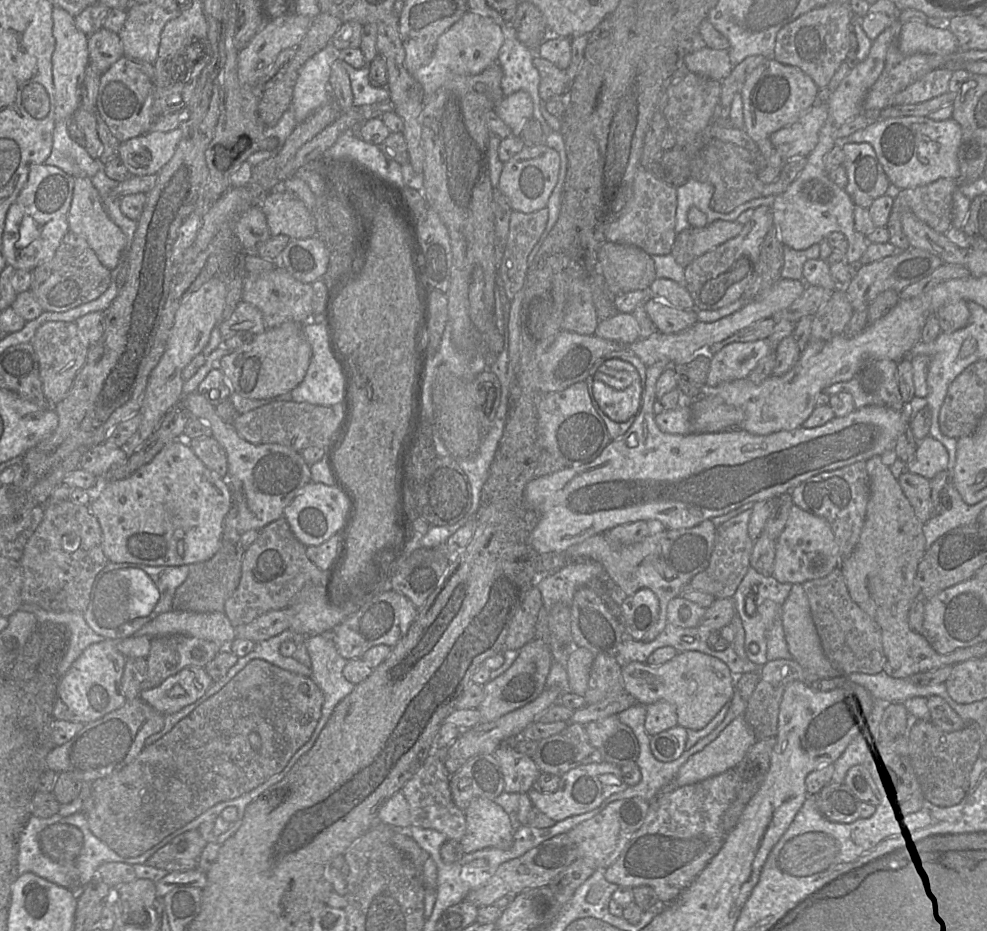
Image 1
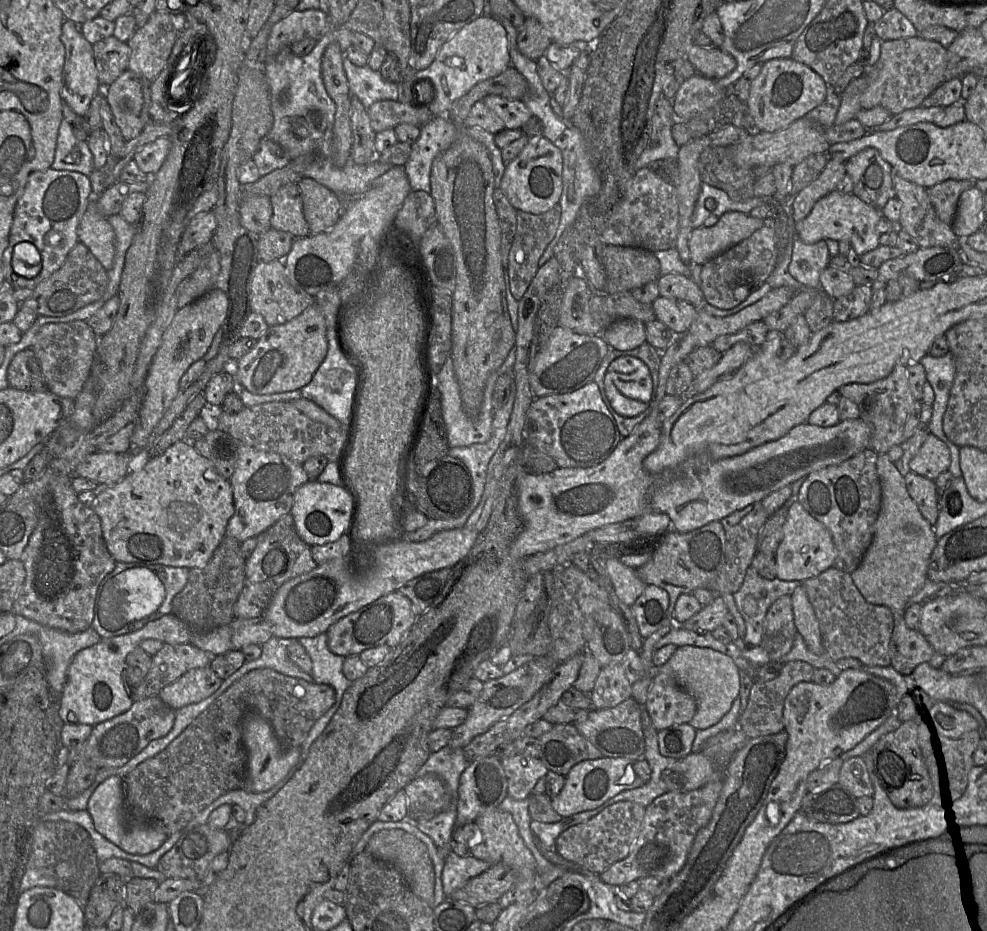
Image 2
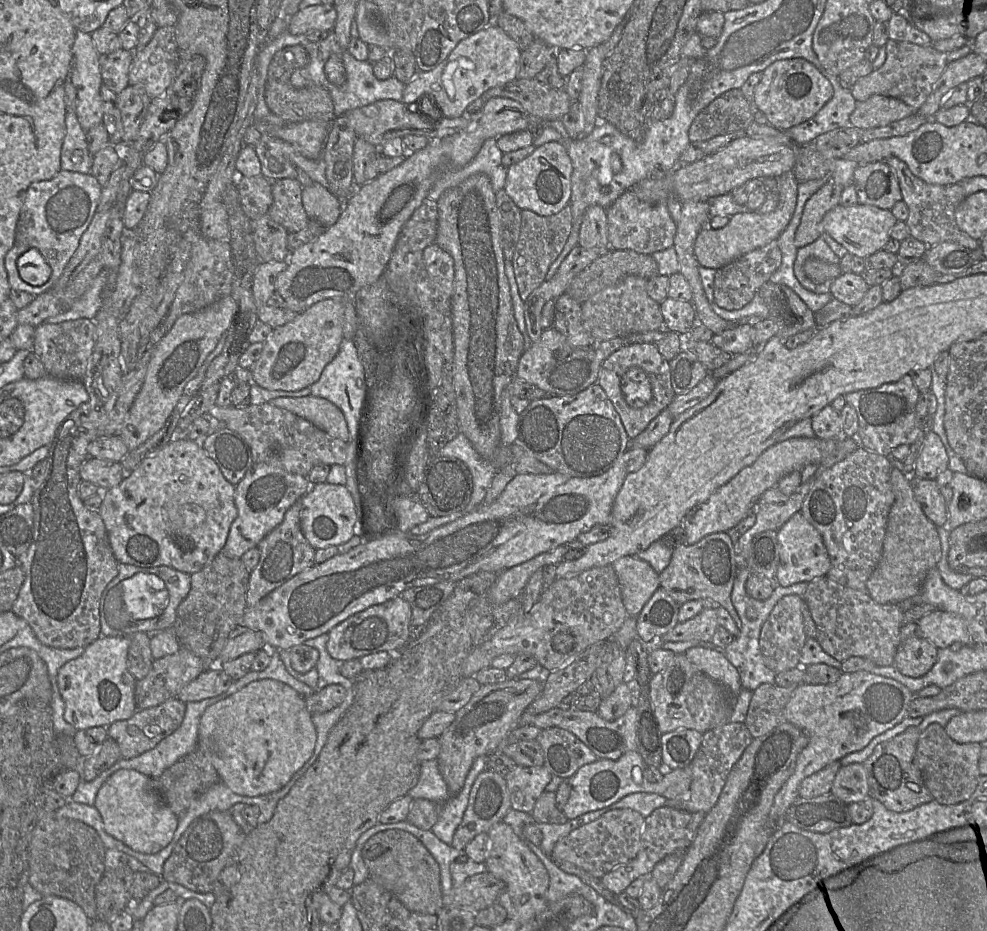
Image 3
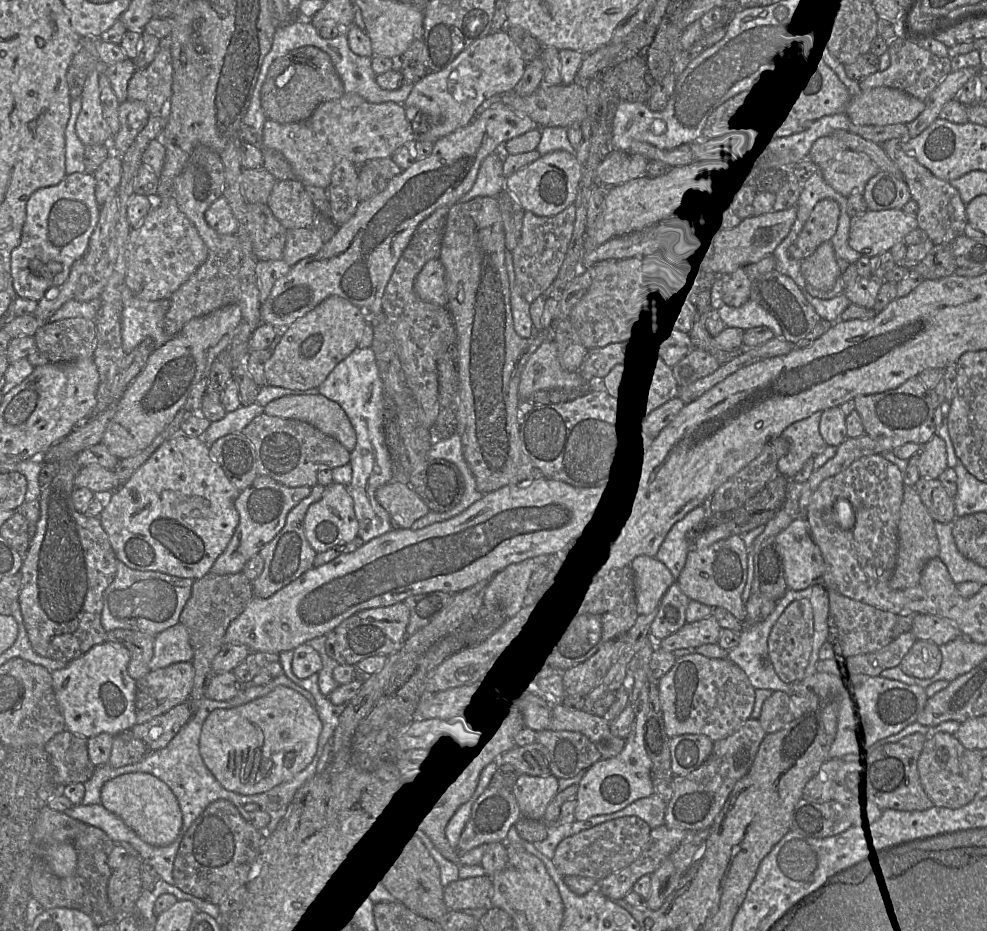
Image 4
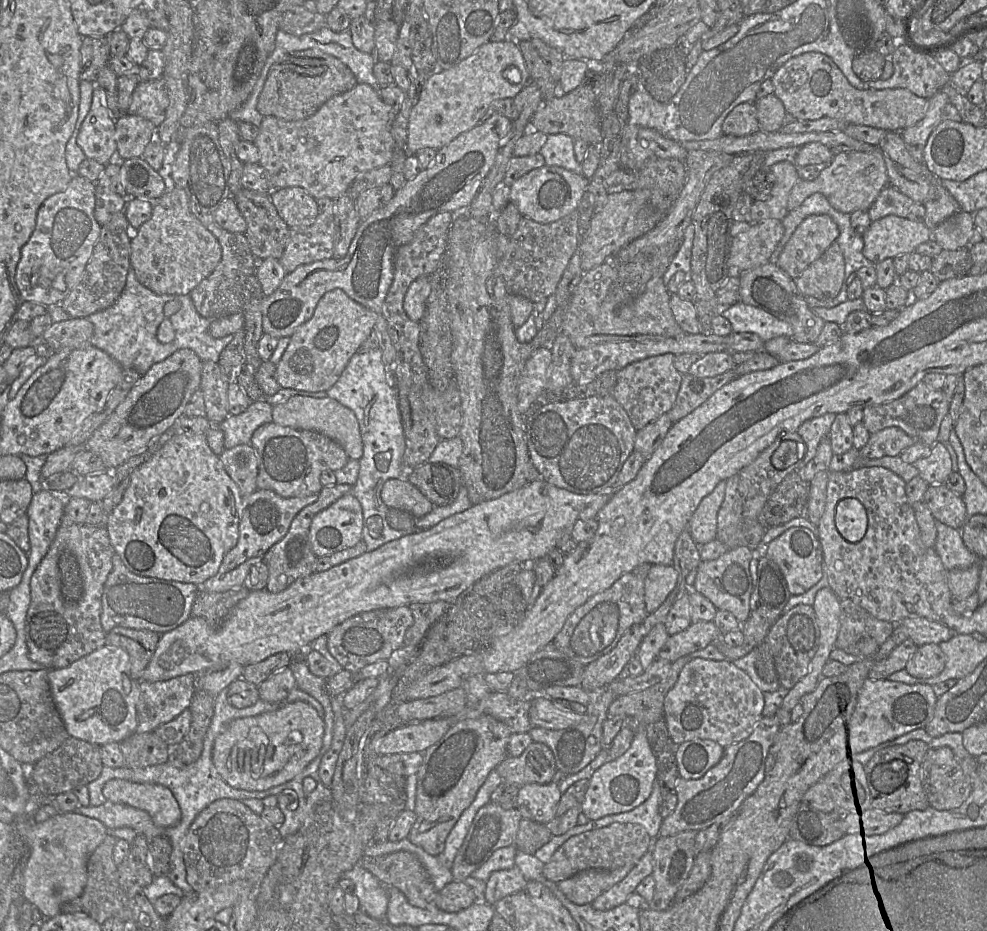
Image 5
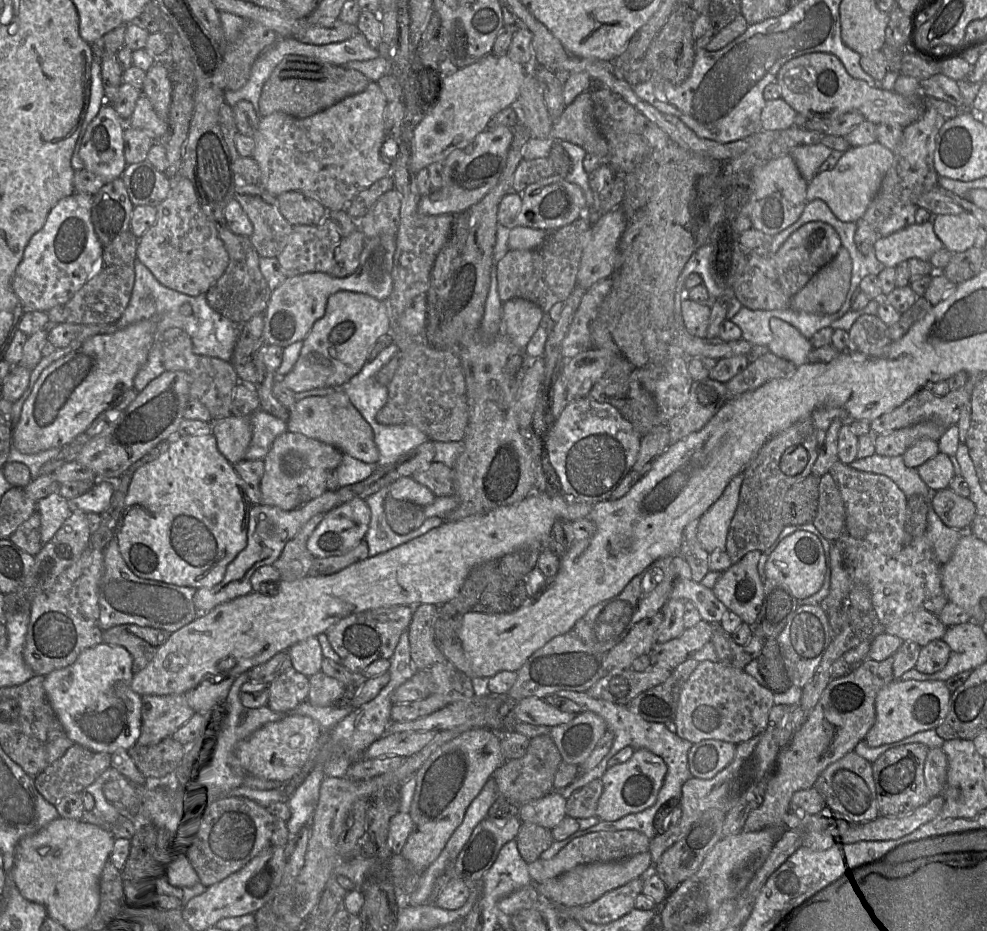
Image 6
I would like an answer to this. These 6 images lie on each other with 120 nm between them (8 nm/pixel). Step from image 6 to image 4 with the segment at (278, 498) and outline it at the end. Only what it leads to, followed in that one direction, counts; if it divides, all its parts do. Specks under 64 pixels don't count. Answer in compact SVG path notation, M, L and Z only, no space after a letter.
M269 416L255 417L241 432L253 444L256 452L257 473L288 486L313 487L321 469L333 469L350 462L351 455L339 441L324 434L309 423Z

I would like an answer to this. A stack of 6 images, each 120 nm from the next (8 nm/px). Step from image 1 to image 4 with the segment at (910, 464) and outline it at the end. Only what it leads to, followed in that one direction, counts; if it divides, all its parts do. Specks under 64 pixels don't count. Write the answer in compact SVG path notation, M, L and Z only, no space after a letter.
M938 435L922 446L919 452L918 469L925 479L939 480L939 476L948 468L945 441Z

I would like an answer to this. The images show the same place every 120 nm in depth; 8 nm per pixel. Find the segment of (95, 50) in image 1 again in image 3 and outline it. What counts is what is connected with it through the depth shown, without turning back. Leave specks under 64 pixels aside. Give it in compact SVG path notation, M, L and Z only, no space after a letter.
M123 48L99 56L102 82L111 91L119 94L129 85L129 71L133 62L133 51Z

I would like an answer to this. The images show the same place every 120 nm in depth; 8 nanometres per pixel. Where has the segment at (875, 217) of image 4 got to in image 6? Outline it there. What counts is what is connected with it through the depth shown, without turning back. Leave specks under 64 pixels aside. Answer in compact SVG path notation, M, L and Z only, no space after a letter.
M932 214L931 220L922 225L913 224L886 237L880 236L874 244L877 259L886 267L896 267L900 262L912 258L929 261L935 252L944 248L943 243L934 232L934 217L935 215Z

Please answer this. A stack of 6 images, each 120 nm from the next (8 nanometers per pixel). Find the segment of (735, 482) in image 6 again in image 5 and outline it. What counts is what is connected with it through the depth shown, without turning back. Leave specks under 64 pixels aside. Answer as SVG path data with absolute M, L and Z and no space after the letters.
M721 481L705 496L692 514L687 528L698 545L717 539L717 514L725 496L726 481Z

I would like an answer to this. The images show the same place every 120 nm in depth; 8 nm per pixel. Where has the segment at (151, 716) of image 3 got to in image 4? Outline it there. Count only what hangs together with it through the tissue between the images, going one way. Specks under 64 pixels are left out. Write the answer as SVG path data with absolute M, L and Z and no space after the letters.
M186 701L145 723L136 723L130 731L151 751L155 751L165 747L191 716L192 706Z

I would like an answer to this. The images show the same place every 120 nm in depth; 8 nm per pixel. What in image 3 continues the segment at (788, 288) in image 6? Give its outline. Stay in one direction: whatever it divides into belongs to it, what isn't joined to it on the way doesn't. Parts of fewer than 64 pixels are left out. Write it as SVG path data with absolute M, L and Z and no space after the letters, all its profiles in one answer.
M829 178L829 180L807 200L795 234L795 244L797 248L806 246L822 236L822 219L828 211L840 204L843 188L843 186Z

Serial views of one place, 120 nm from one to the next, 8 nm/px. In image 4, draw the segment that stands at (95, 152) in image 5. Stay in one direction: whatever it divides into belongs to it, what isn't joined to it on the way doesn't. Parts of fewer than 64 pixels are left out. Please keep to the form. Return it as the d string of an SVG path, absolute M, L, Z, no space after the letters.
M94 69L81 93L82 108L76 121L76 133L87 145L110 144L114 135L107 123L100 98L99 77L102 69Z

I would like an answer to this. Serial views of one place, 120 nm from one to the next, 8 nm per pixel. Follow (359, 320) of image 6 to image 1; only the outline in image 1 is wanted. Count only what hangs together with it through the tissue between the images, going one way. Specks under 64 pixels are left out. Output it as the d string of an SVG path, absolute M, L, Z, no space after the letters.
M285 322L269 328L254 340L219 361L218 368L224 374L232 392L240 396L262 400L290 393L304 379L310 364L312 349L301 323Z

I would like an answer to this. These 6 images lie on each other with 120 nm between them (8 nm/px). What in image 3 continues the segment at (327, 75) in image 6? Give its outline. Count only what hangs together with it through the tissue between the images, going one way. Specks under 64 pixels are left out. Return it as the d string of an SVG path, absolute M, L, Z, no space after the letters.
M295 45L278 51L269 65L265 83L265 101L269 110L287 124L305 121L325 121L326 123L331 123L335 118L333 101L326 89L318 86L296 89L290 83L292 73L305 67L308 62L307 50L301 45Z

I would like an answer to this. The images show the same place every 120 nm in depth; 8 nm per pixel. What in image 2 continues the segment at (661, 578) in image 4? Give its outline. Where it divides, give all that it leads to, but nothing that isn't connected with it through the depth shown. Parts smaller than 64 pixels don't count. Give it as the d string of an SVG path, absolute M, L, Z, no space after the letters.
M618 558L605 560L604 566L617 597L631 607L647 586L639 577L637 569L621 563Z

